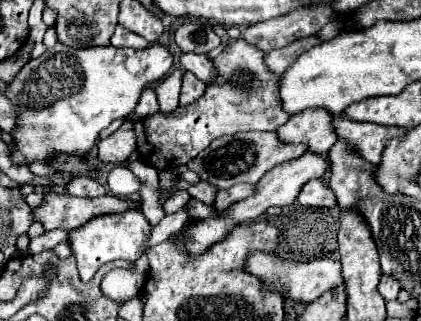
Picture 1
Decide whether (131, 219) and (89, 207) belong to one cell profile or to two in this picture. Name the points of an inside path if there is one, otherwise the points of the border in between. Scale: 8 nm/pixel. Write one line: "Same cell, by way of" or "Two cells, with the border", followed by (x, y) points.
Two cells, with the border (70, 231), (76, 230), (76, 228), (84, 226), (86, 222), (90, 222), (92, 218), (97, 218), (104, 214), (121, 214), (129, 209), (139, 209)

